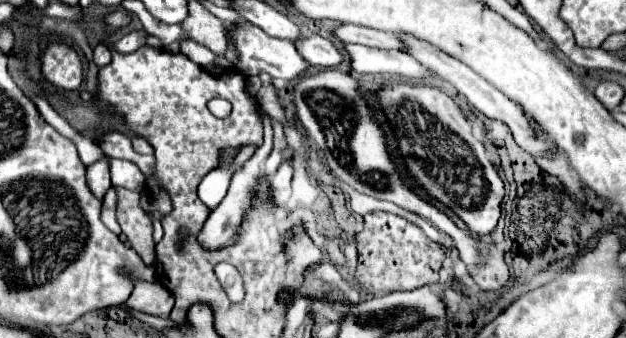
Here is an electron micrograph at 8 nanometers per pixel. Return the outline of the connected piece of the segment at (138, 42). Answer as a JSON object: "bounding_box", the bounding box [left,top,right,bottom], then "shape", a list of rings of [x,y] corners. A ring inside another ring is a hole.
{"bounding_box":[113,30,149,54],"shape":[[[135,30],[135,32],[123,36],[121,40],[117,40],[113,46],[115,46],[117,52],[121,52],[121,54],[129,54],[129,52],[135,52],[135,50],[139,50],[141,46],[145,46],[147,36],[149,36],[149,34],[147,34],[145,30]]]}

